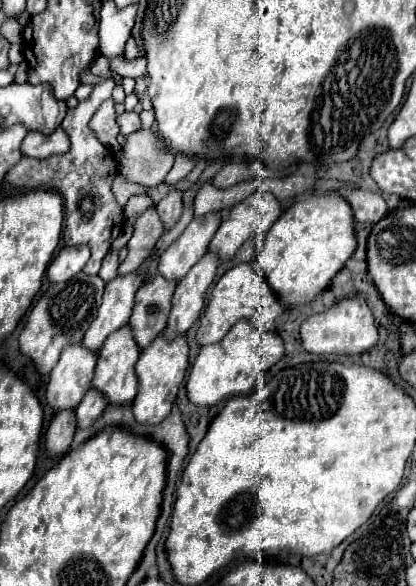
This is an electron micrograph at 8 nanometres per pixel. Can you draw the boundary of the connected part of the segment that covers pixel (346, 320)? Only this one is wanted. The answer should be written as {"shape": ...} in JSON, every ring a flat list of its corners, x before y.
{"shape":[[362,295,336,301,328,311,312,315,302,323,300,329,302,345,308,353,316,355,360,355,370,351,378,343,378,327,374,315]]}

